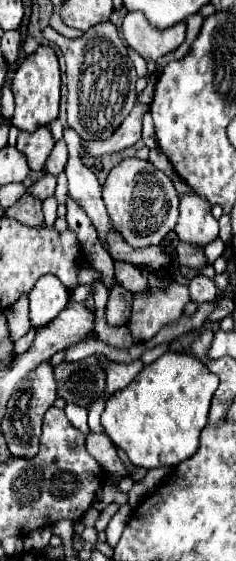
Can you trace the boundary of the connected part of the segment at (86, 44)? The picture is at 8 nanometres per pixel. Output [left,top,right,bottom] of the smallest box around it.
[43,20,135,140]

